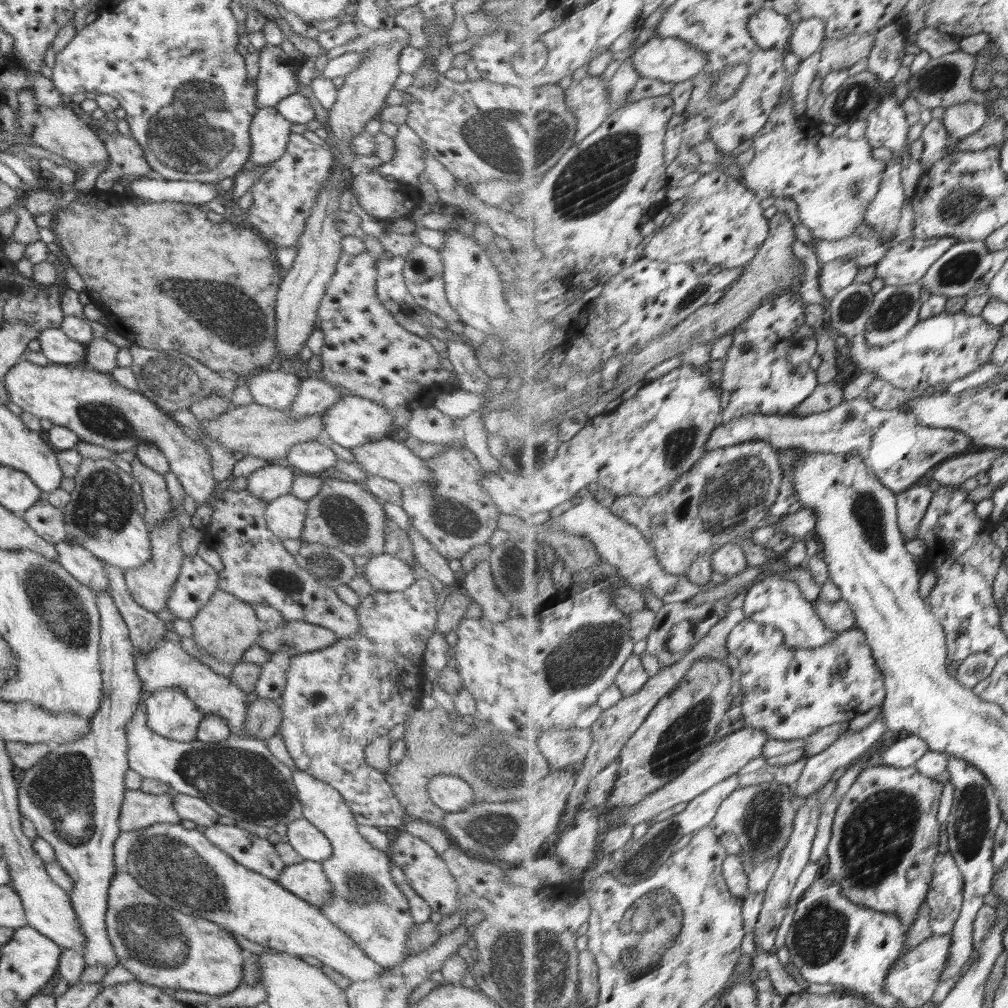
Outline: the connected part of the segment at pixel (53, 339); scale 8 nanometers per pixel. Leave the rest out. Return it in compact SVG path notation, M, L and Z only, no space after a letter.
M59 328L40 330L37 339L41 351L51 363L74 366L85 358L86 346L68 338Z

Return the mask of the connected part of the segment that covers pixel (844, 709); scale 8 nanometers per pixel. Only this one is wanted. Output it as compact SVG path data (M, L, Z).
M746 618L730 635L728 651L740 660L743 675L742 689L745 692L741 708L745 726L751 729L766 730L771 739L806 739L828 726L840 722L852 722L870 710L882 708L886 700L887 681L885 673L878 667L870 647L869 638L862 628L854 628L832 640L820 649L794 649L786 642L785 631L776 625Z

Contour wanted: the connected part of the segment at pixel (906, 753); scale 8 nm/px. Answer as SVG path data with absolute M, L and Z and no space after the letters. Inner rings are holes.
M902 734L882 755L888 766L908 768L918 764L930 750L929 742L916 734Z

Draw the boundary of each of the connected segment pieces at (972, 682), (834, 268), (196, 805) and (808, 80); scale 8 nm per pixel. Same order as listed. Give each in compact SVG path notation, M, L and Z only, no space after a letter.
M981 652L970 656L960 669L954 672L957 681L962 685L974 689L998 667L999 659L988 652Z
M847 257L838 258L826 263L821 268L820 289L826 299L832 300L846 287L855 283L860 272L860 264L850 261Z
M173 792L171 806L176 810L180 820L192 820L200 826L209 827L218 822L220 814L210 807L204 800Z
M819 50L810 58L803 60L798 74L792 79L792 94L794 100L796 100L794 101L796 114L798 114L800 119L805 118L806 112L808 112L808 96L810 96L814 80L819 76L821 60L822 50Z

